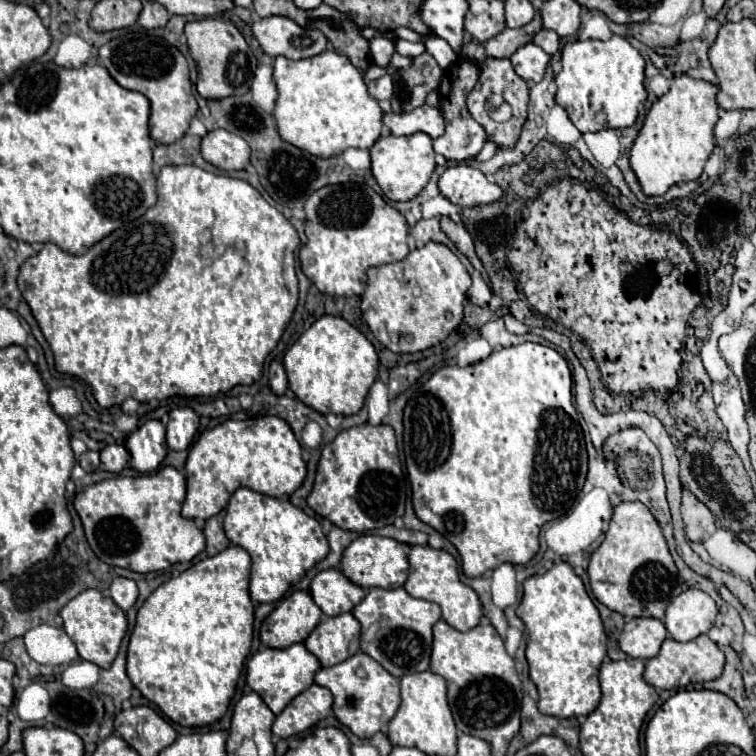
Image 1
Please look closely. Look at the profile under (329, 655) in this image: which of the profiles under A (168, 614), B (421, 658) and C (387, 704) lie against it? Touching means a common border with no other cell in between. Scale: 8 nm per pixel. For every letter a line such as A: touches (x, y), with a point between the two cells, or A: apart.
A: apart
B: touches (360, 629)
C: touches (342, 660)

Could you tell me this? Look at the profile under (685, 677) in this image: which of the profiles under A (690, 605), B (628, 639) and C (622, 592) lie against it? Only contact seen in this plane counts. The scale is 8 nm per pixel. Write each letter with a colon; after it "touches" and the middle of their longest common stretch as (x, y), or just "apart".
A: touches (686, 641)
B: touches (658, 650)
C: apart

